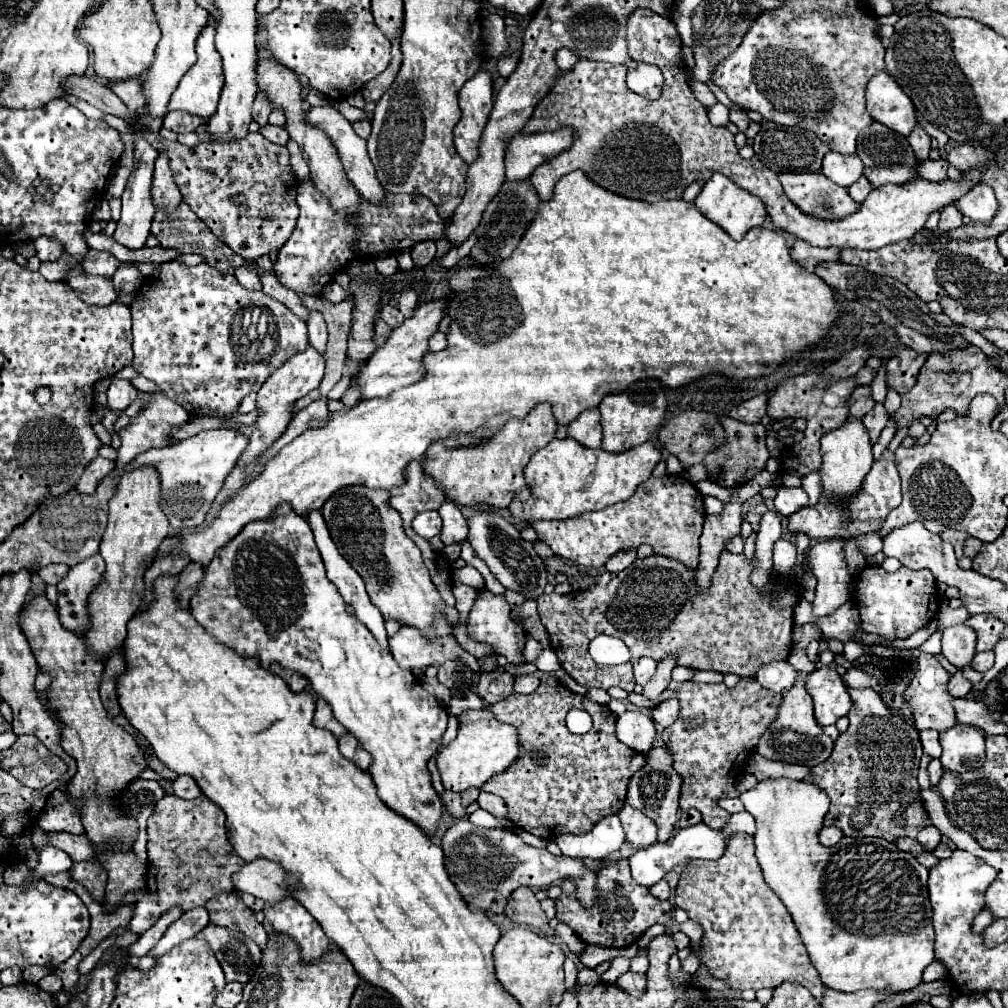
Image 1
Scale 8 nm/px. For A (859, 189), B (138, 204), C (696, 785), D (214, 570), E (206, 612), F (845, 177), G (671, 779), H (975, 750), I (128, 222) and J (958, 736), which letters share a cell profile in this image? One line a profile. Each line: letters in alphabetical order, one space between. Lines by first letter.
A
B I
C
D E
F
G
H J

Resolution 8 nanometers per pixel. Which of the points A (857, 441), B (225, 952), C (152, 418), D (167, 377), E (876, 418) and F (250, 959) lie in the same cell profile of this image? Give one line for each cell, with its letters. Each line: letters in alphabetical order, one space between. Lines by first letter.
A
B F
C
D
E

